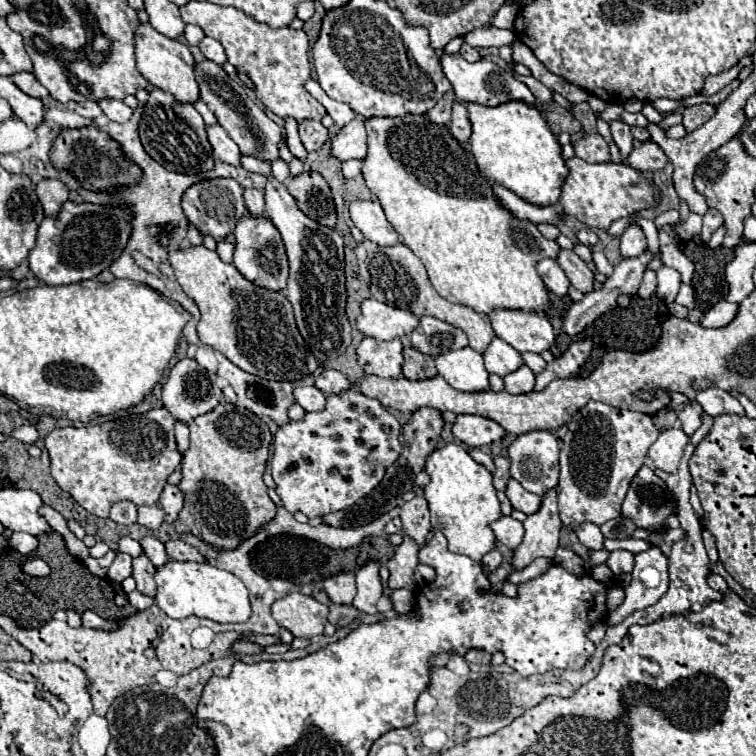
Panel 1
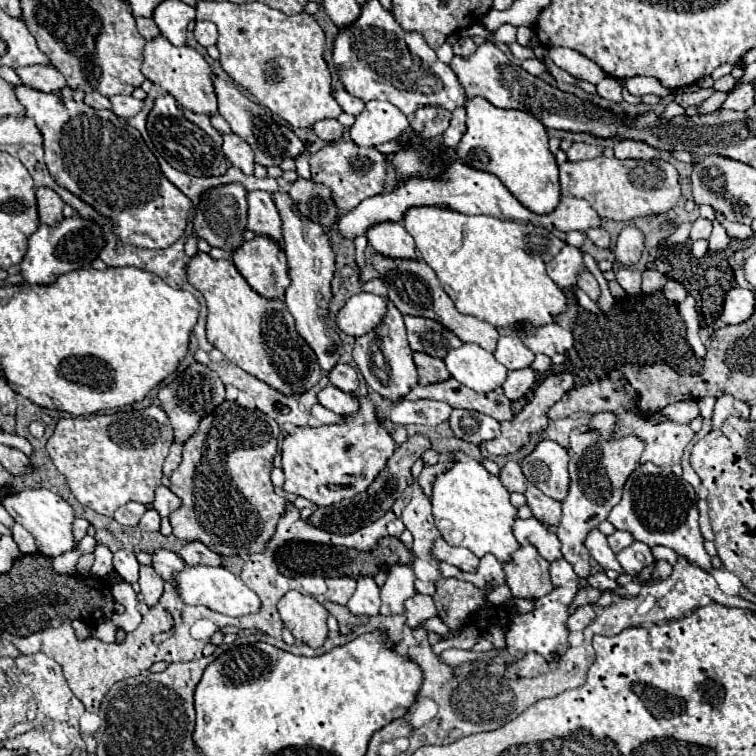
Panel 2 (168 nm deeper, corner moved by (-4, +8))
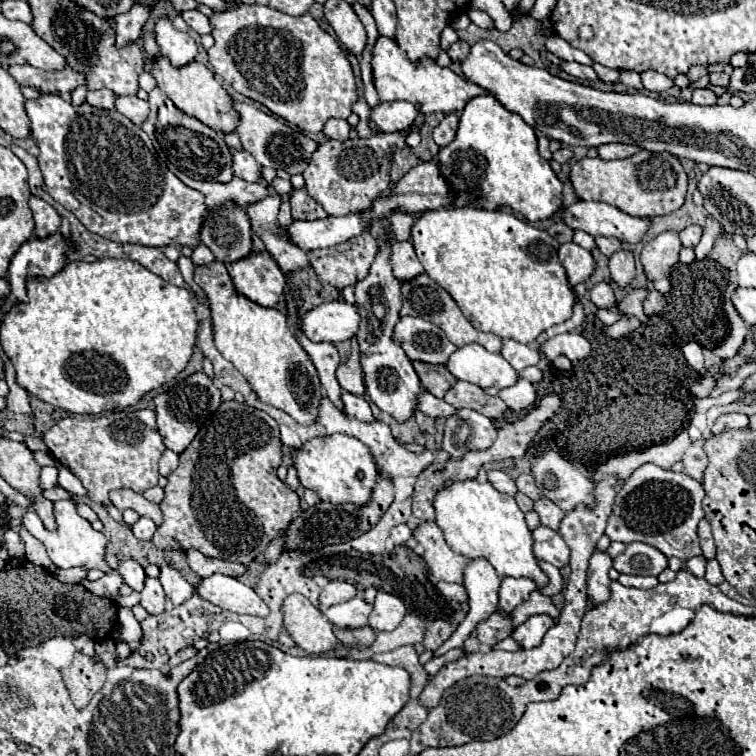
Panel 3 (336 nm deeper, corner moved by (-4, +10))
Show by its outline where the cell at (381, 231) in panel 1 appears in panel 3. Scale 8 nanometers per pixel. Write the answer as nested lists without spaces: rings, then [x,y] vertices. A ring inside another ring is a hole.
[[[386,226],[384,234],[382,234],[382,242],[390,246],[392,254],[390,254],[390,264],[392,264],[392,270],[394,270],[394,276],[404,282],[404,280],[410,280],[412,276],[418,276],[420,272],[424,272],[424,266],[420,264],[418,256],[416,256],[416,250],[410,242],[402,242],[402,240],[396,240],[394,232],[390,226]]]

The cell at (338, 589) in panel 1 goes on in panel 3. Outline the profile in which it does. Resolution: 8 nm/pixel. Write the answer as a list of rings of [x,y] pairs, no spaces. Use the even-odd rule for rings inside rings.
[[[330,580],[328,586],[320,592],[320,606],[334,606],[344,600],[350,600],[356,596],[356,588],[342,580]]]

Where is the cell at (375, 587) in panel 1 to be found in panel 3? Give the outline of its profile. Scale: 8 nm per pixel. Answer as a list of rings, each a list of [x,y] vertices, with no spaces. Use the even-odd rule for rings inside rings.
[[[358,592],[352,600],[330,606],[324,614],[338,628],[358,628],[368,624],[368,618],[372,614],[372,604],[364,600],[362,592]]]

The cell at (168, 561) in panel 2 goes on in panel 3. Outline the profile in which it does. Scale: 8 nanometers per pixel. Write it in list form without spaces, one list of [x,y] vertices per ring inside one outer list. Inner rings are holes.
[[[170,564],[160,566],[160,584],[162,584],[162,588],[164,588],[164,592],[166,592],[166,596],[170,598],[172,604],[182,604],[184,600],[188,600],[194,594],[192,586]]]

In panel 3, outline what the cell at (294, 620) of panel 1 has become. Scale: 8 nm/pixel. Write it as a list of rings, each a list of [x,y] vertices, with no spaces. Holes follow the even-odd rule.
[[[290,594],[284,604],[284,628],[308,654],[324,654],[338,646],[330,620],[302,594]]]

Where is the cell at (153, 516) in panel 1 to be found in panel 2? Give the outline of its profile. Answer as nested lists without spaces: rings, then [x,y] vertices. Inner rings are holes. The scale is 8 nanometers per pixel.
[[[146,510],[146,514],[140,518],[140,524],[138,528],[142,530],[150,530],[150,532],[156,532],[160,528],[160,514],[156,510]]]

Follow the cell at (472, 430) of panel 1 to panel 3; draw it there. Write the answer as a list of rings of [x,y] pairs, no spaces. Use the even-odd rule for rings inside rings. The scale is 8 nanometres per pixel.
[[[460,408],[446,420],[442,448],[452,456],[460,458],[468,450],[490,448],[496,440],[496,428],[492,420],[472,408]]]

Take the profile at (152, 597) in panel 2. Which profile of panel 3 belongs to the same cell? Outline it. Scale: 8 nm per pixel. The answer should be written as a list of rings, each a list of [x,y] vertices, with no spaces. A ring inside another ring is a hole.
[[[146,578],[144,590],[140,592],[142,600],[140,604],[148,610],[148,614],[160,614],[166,604],[166,594],[162,590],[162,584],[158,578]]]

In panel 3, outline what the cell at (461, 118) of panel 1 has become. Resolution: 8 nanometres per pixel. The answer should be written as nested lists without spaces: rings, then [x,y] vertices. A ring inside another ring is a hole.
[[[446,114],[446,118],[434,128],[432,138],[440,148],[444,148],[454,140],[456,130],[458,130],[458,116],[456,114]]]

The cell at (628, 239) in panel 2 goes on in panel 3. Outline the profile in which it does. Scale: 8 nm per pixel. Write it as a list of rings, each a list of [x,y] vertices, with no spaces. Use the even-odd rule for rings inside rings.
[[[618,250],[610,256],[610,274],[612,280],[616,284],[620,284],[622,288],[626,284],[630,284],[630,280],[634,278],[634,254],[628,250]]]

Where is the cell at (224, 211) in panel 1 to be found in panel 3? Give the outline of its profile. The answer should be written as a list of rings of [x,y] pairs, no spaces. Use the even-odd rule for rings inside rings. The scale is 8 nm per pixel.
[[[232,200],[210,210],[204,216],[200,242],[224,264],[248,256],[252,252],[252,234],[246,210]]]

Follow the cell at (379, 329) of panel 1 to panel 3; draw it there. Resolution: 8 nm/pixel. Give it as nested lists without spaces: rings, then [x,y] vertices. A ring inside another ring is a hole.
[[[326,302],[302,316],[302,330],[314,342],[342,342],[358,332],[358,304]]]

